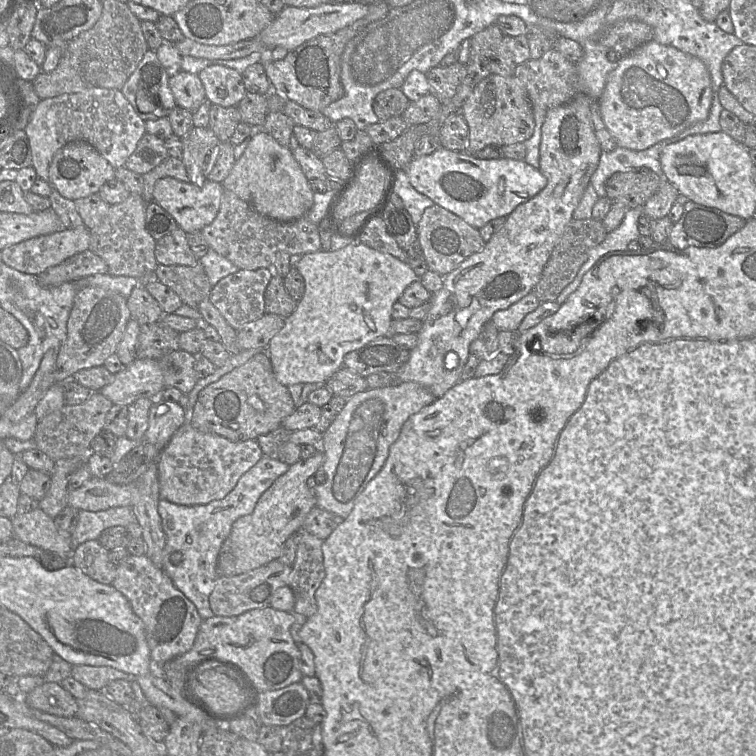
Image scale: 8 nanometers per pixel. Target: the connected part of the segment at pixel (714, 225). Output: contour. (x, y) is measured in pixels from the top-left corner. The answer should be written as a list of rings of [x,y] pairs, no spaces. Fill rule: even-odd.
[[[692,201],[684,203],[684,212],[673,224],[668,243],[683,250],[690,246],[717,247],[739,231],[746,220]]]

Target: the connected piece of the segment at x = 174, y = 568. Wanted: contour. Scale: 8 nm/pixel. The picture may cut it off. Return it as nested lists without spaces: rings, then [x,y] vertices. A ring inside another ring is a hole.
[[[263,455],[222,499],[192,506],[179,505],[164,499],[159,500],[157,509],[166,536],[161,569],[171,578],[176,588],[195,605],[202,620],[214,616],[209,605],[209,596],[218,578],[217,563],[220,547],[229,536],[233,523],[238,518],[251,514],[261,495],[289,467],[283,461]],[[177,551],[183,555],[179,565],[170,561],[170,555]]]

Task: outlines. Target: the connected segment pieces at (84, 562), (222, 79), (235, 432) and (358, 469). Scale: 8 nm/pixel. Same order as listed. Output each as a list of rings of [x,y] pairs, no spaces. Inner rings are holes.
[[[88,540],[72,551],[69,562],[97,582],[110,585],[115,579],[117,565],[110,561],[109,553],[98,540]]]
[[[210,65],[198,76],[204,86],[206,99],[213,104],[237,106],[247,93],[242,74],[232,68]]]
[[[265,350],[245,364],[223,375],[200,391],[190,424],[203,433],[216,434],[232,442],[257,439],[282,426],[282,421],[297,408],[288,387],[276,378]]]
[[[393,382],[385,387],[368,388],[347,399],[343,409],[322,435],[320,450],[324,454],[324,462],[316,474],[310,477],[307,482],[309,487],[313,487],[316,507],[334,513],[343,519],[347,518],[353,510],[357,498],[385,464],[390,446],[397,440],[403,424],[410,416],[436,399],[438,398],[417,382]]]

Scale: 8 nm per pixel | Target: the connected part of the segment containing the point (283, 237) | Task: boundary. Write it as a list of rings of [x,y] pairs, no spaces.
[[[226,189],[216,218],[200,232],[209,248],[227,258],[240,270],[268,268],[281,251],[289,255],[304,255],[321,250],[318,225],[310,222],[306,215],[294,221],[280,222],[260,214],[246,201]]]

